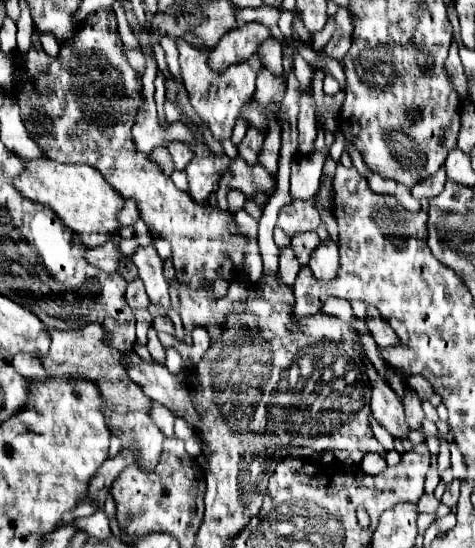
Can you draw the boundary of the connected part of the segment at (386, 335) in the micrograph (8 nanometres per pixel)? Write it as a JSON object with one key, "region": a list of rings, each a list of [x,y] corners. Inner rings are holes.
{"region":[[[369,306],[369,310],[367,310],[367,330],[371,332],[371,336],[375,338],[375,342],[377,342],[381,348],[389,348],[389,346],[399,344],[399,342],[397,342],[399,336],[391,330],[391,326],[387,326],[387,324],[381,322],[379,312],[377,312],[375,308],[371,308],[371,306]]]}

